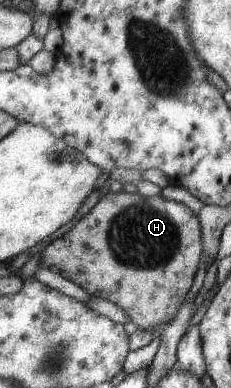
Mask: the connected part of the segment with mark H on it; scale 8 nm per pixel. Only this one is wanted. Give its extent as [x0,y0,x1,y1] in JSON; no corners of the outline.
[40,191,202,332]

